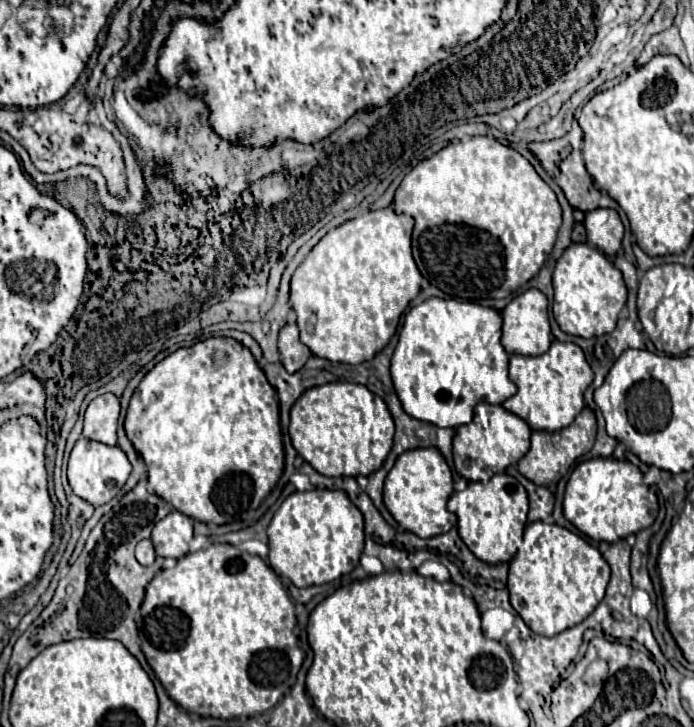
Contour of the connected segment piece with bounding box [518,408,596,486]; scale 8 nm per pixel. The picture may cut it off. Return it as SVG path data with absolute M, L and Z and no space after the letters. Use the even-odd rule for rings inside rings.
M584 408L576 416L576 420L568 428L562 428L560 432L542 432L542 430L532 432L530 450L518 462L518 472L538 486L548 486L552 482L558 482L564 474L568 474L572 464L594 446L594 440L596 440L596 418L590 408Z

